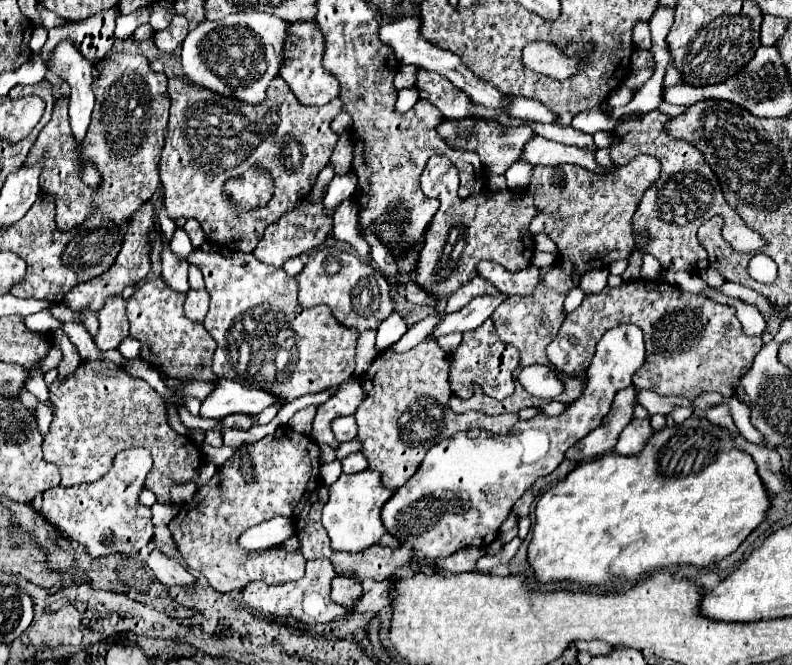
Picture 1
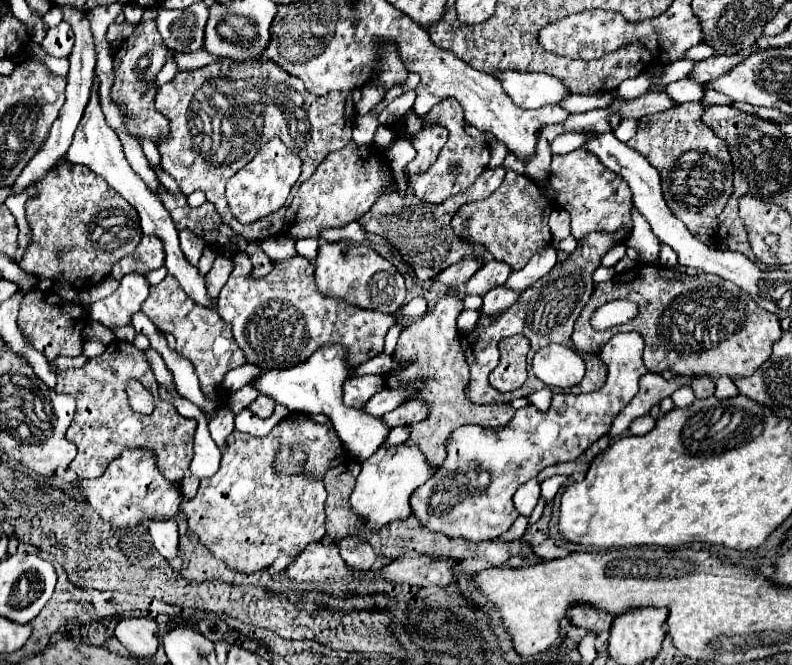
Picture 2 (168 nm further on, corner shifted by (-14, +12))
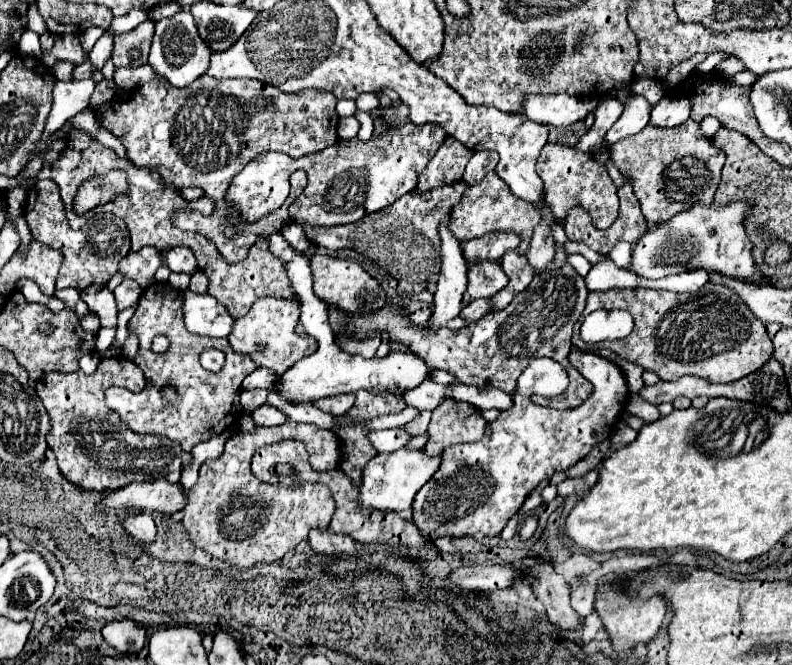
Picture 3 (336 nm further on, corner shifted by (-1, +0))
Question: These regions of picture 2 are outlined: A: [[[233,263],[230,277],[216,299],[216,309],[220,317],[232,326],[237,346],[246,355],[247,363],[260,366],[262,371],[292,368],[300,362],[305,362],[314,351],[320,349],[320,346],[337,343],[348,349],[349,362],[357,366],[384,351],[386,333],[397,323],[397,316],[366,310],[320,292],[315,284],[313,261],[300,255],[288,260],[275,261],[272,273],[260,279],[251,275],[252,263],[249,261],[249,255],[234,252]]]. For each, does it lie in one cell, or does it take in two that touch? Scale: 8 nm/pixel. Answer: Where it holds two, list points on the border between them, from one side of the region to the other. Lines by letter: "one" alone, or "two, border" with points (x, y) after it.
A: one

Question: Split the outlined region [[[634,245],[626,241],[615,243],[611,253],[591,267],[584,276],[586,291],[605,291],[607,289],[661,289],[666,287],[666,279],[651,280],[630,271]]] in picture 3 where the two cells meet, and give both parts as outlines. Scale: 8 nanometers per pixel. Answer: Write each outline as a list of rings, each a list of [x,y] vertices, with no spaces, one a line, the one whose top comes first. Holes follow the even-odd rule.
[[[618,241],[618,243],[615,243],[611,253],[607,255],[607,258],[611,259],[619,269],[630,270],[633,247],[635,246],[629,242]]]
[[[603,259],[591,267],[584,276],[586,291],[605,291],[607,289],[661,289],[666,287],[666,279],[651,280],[638,276],[636,272],[619,269],[611,259]]]

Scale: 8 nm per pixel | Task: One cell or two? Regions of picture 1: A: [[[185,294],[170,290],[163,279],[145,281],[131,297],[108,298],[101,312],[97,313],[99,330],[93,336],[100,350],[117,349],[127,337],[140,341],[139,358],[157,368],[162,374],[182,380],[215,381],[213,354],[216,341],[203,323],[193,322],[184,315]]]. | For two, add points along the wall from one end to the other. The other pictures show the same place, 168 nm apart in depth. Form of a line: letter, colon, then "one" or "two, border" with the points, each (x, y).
A: two, border (127, 298), (125, 316), (128, 323), (129, 336)

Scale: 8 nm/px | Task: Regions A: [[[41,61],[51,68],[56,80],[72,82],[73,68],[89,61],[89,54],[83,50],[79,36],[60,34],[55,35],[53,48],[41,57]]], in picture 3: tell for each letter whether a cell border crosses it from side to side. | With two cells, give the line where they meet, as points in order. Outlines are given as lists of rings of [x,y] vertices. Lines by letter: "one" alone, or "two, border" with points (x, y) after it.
A: two, border (76, 64), (66, 59), (60, 59), (51, 68)

